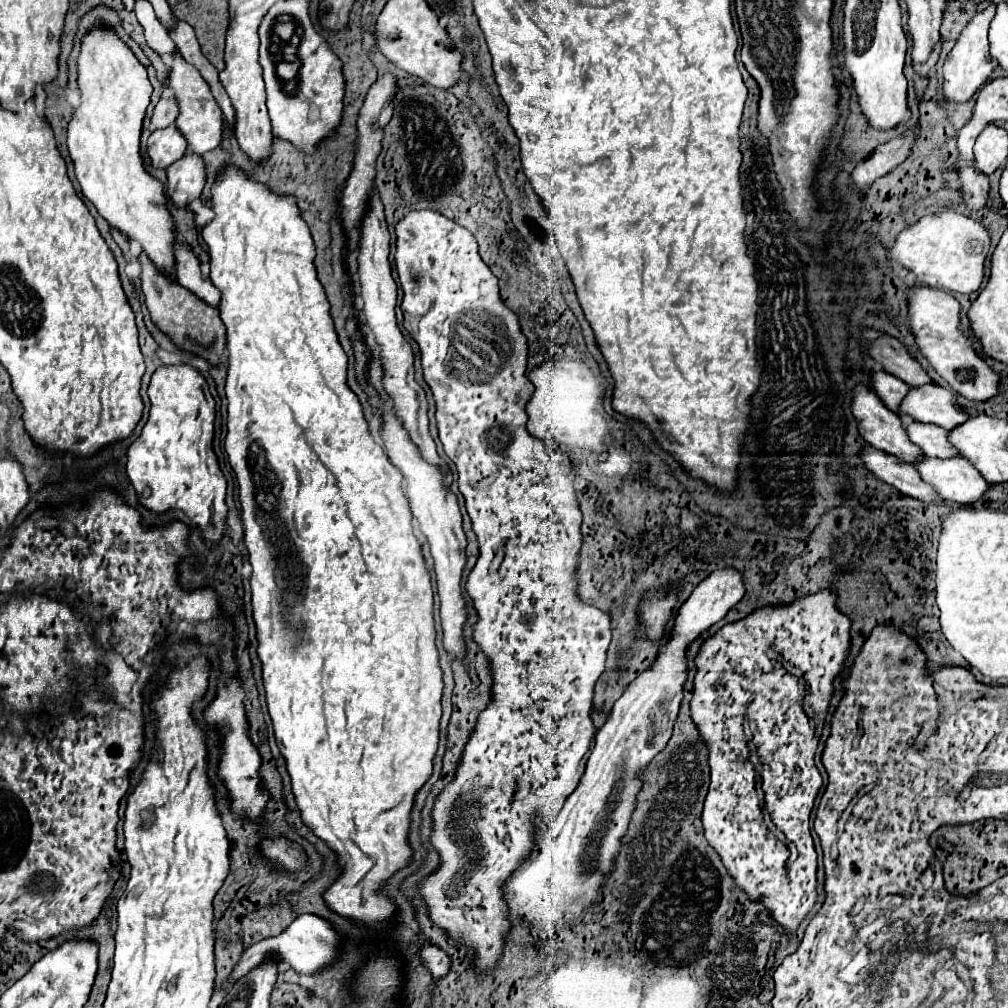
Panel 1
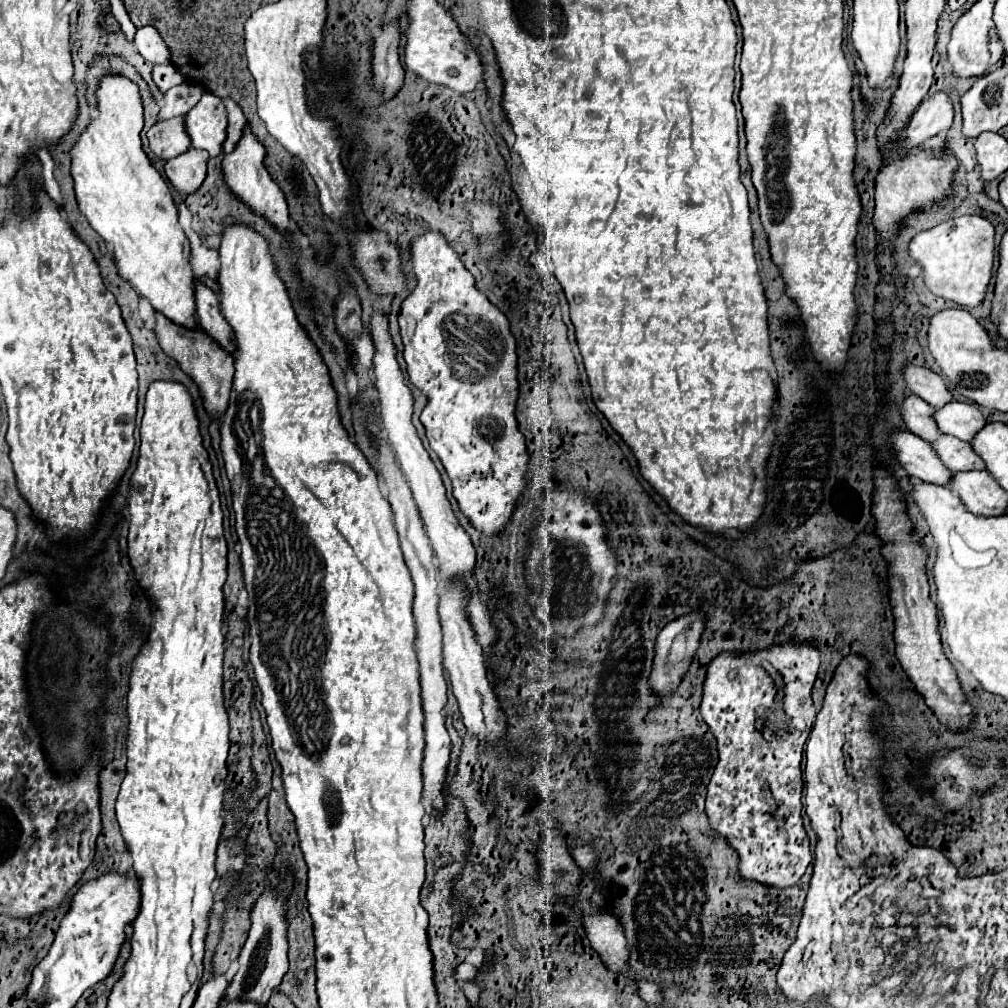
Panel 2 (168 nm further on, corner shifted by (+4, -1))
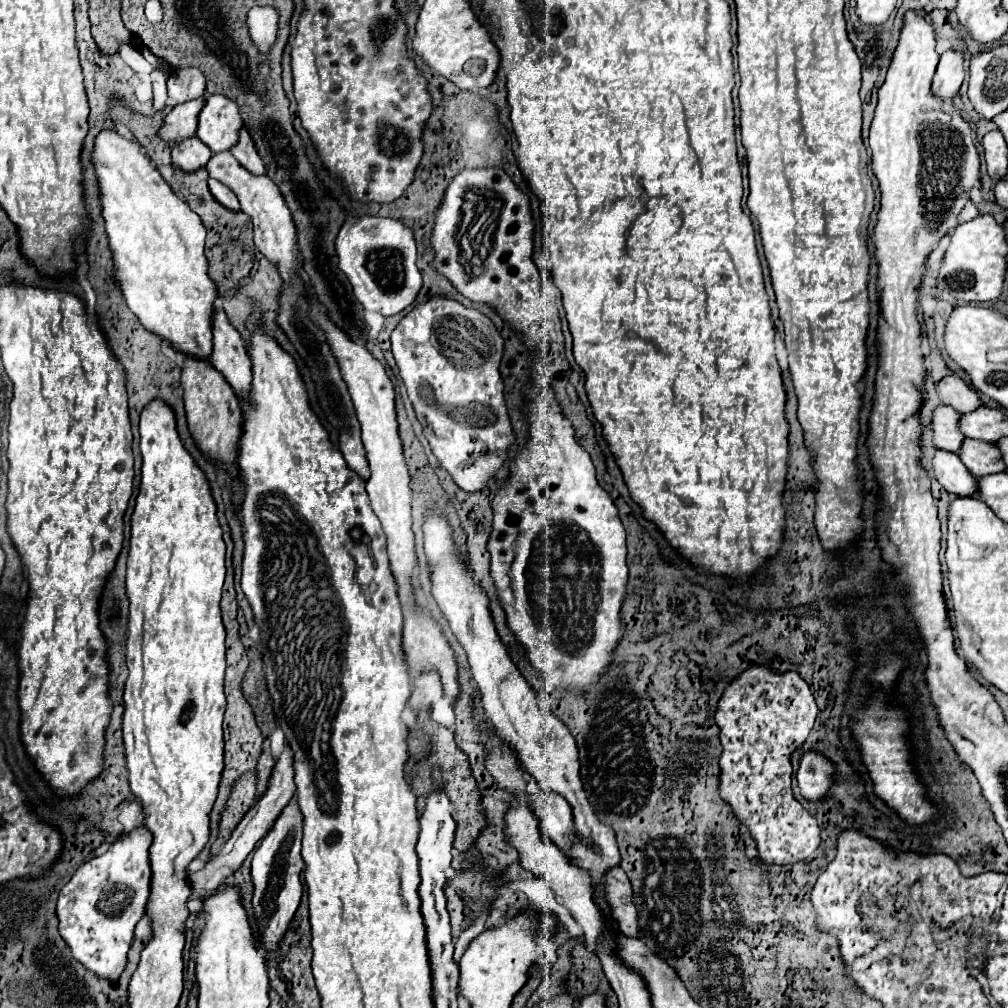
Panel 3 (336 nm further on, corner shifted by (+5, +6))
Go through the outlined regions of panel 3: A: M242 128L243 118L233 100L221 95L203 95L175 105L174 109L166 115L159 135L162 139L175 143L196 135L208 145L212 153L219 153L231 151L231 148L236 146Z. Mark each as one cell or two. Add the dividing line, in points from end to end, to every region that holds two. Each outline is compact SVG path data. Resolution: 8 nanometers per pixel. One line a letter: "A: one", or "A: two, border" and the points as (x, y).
A: two, border (206, 95), (196, 120), (195, 134)

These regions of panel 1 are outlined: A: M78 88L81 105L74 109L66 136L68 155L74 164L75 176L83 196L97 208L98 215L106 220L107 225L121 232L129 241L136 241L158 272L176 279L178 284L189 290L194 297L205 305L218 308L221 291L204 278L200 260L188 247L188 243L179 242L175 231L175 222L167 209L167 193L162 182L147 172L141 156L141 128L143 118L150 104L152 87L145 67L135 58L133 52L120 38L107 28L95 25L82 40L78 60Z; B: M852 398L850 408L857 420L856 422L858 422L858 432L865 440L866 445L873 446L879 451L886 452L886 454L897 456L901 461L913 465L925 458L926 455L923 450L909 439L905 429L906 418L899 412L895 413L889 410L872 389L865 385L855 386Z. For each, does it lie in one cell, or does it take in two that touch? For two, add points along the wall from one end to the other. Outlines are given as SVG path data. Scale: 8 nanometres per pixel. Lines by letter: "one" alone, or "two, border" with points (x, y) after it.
A: two, border (178, 241), (173, 246), (175, 278)
B: one

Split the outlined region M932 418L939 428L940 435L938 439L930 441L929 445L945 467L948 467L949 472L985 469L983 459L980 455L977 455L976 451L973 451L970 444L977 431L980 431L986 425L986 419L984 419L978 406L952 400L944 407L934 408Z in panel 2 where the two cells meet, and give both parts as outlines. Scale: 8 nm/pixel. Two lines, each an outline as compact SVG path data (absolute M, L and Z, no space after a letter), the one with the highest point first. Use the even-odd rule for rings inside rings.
M954 400L944 407L934 408L932 418L940 434L953 435L967 442L971 442L977 431L986 425L978 406Z
M943 433L938 439L930 441L929 445L949 472L985 469L983 459L973 451L970 442Z

